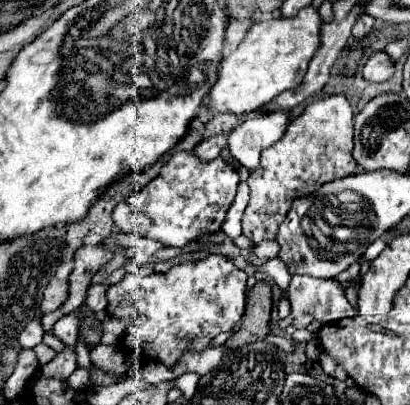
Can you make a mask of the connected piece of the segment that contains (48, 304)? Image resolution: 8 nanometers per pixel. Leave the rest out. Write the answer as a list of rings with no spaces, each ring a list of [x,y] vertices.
[[[51,279],[49,285],[47,285],[47,289],[45,289],[43,301],[41,301],[41,313],[55,311],[65,301],[65,291],[67,291],[67,281]]]

